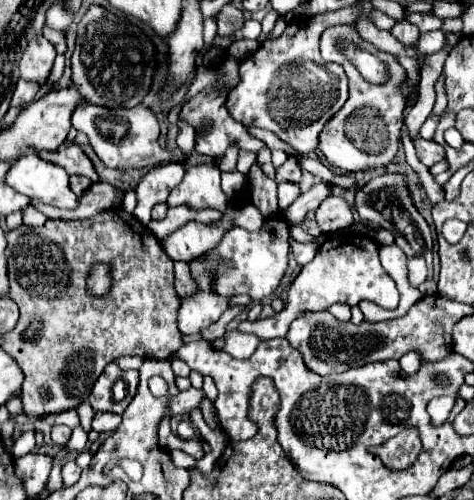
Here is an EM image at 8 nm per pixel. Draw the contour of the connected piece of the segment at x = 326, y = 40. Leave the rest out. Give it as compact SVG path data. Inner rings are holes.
M335 25L335 27L325 29L325 33L321 35L321 57L325 61L339 63L349 77L349 99L347 99L347 103L329 119L327 127L323 127L323 131L319 135L321 153L325 155L325 159L333 167L339 167L343 171L363 171L363 169L371 169L371 167L391 163L395 159L397 151L399 151L399 131L401 131L401 125L403 125L405 95L403 95L403 91L399 91L399 87L403 85L403 81L407 77L405 69L399 65L399 61L393 55L381 53L375 45L363 41L361 35L357 33L355 25ZM339 37L351 39L353 43L357 43L365 51L369 51L369 53L377 55L381 61L385 61L389 65L387 83L385 85L371 85L371 83L363 81L359 71L337 51L335 41Z

